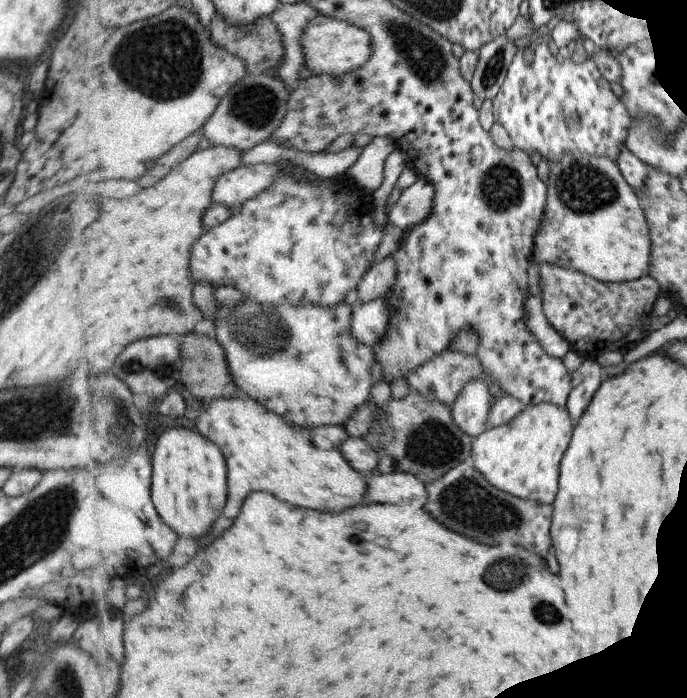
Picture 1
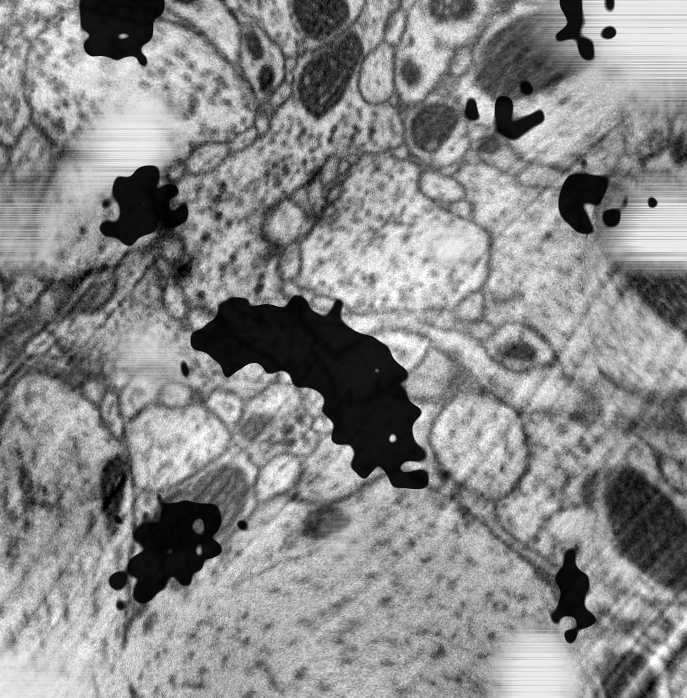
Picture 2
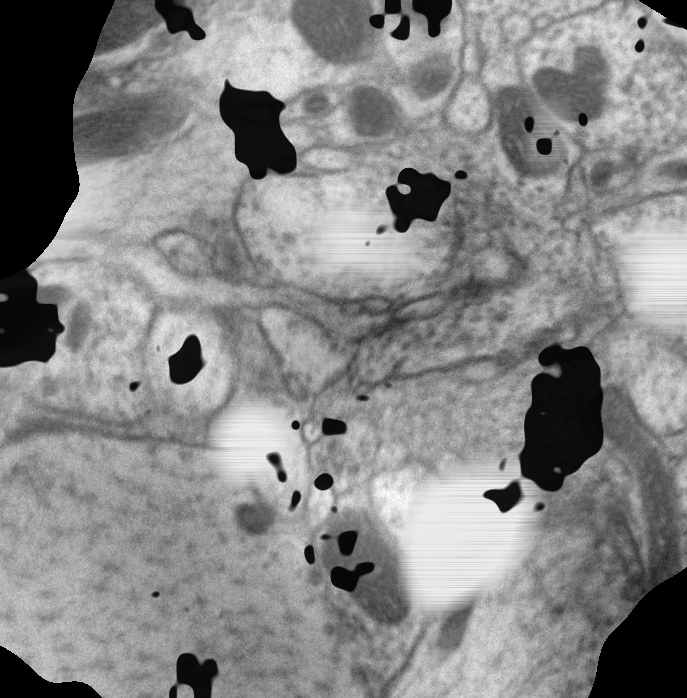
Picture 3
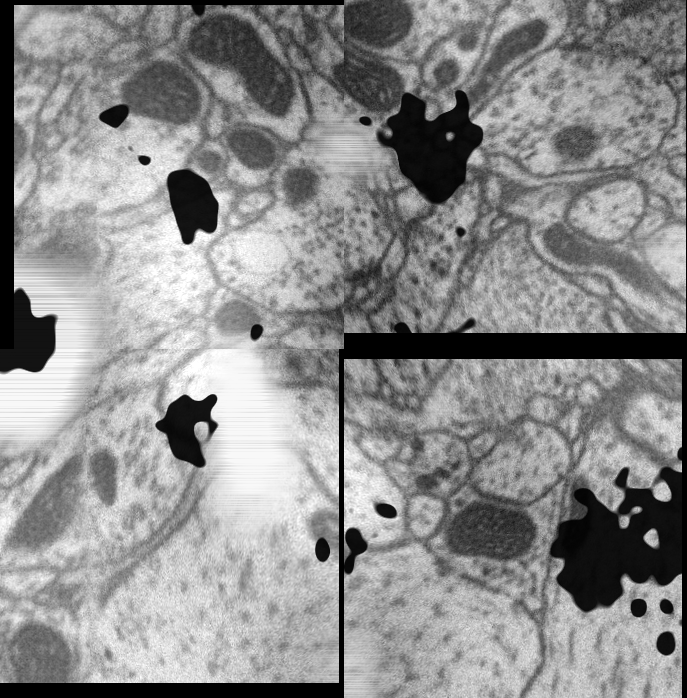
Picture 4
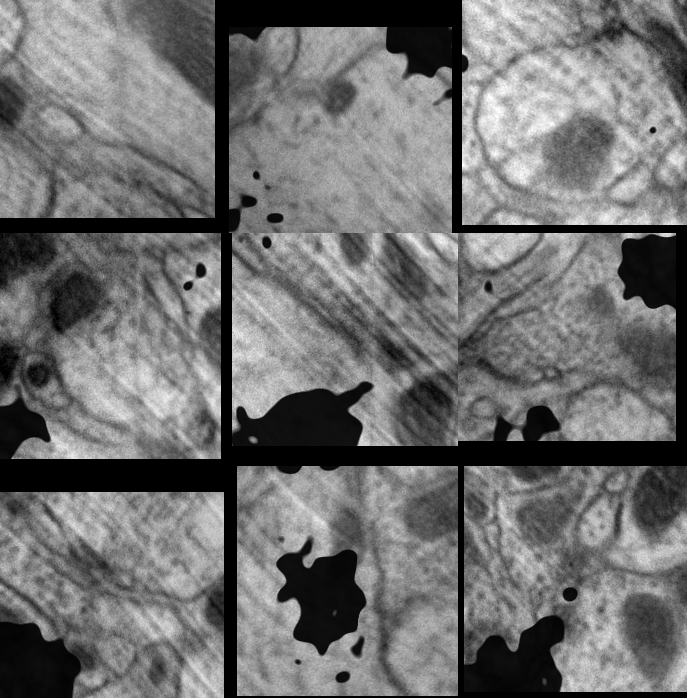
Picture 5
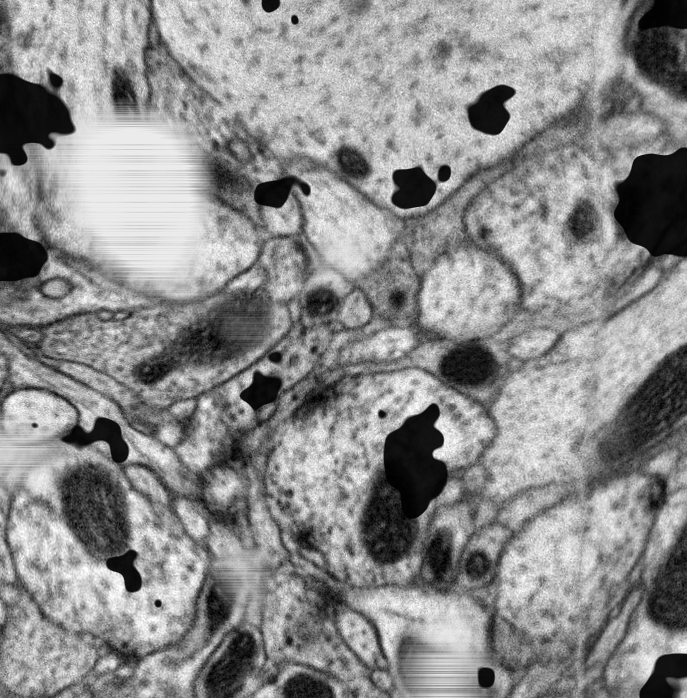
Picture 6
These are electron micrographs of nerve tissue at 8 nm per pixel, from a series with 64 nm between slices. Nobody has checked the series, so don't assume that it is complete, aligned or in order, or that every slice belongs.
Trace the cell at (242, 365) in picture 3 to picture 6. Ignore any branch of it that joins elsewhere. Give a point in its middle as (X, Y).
(393, 291)

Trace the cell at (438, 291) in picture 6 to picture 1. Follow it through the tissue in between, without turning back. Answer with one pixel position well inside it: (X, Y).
(187, 475)

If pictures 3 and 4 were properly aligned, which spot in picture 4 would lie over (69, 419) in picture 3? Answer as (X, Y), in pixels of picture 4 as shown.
(135, 559)

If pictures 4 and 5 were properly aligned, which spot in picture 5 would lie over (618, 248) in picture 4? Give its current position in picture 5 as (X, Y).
(482, 276)

